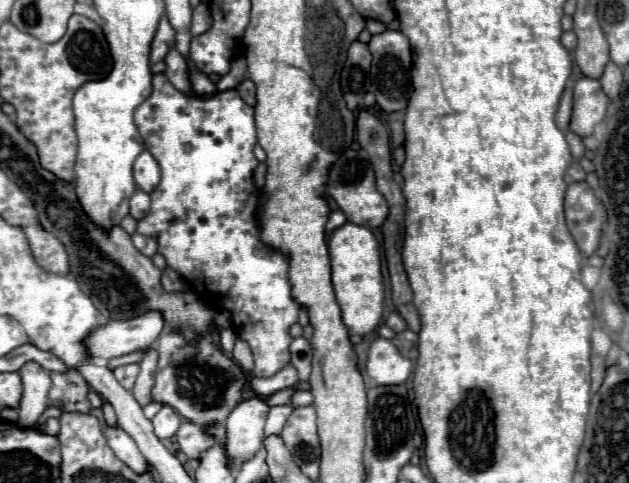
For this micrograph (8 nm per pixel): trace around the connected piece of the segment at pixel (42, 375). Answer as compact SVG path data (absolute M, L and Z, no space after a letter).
M33 361L23 365L23 369L19 369L19 375L23 379L23 399L19 405L17 425L33 427L39 415L47 409L47 391L51 387L51 377L47 369Z

